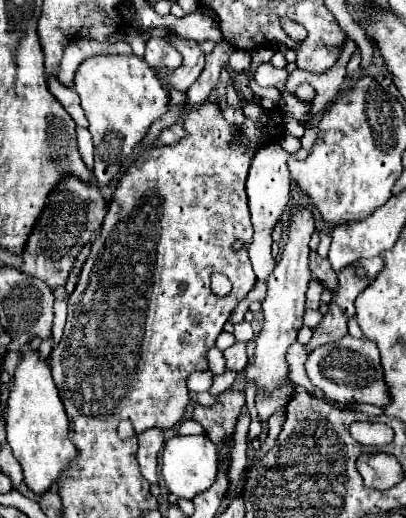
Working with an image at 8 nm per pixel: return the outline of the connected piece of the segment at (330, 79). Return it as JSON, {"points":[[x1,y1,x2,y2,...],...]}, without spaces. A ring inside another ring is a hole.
{"points":[[345,39,345,45,341,45,341,51,339,51,339,59,337,63,321,73,321,75,315,75,315,73,307,73,307,71,293,71,289,75,287,83,285,83,285,90,291,94,294,94,295,89,301,83,309,83,313,85,313,89,317,91,315,99,313,99,313,111,311,111,311,117,321,113,335,97,337,93,341,91,341,85,345,85,345,75,347,75,347,63,351,59,355,51,355,43,351,39]]}

